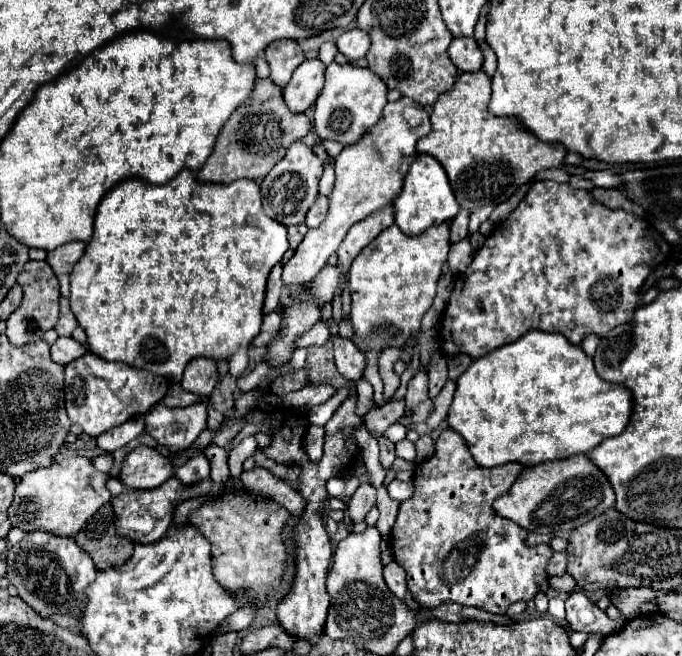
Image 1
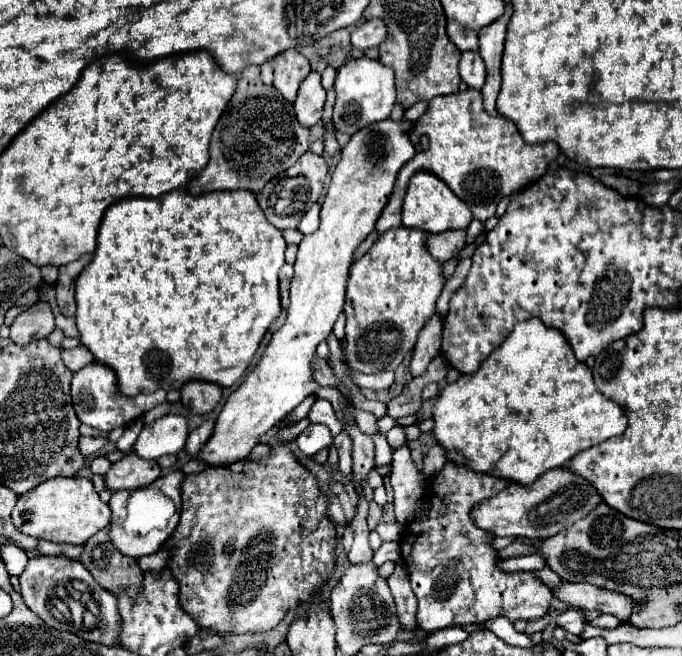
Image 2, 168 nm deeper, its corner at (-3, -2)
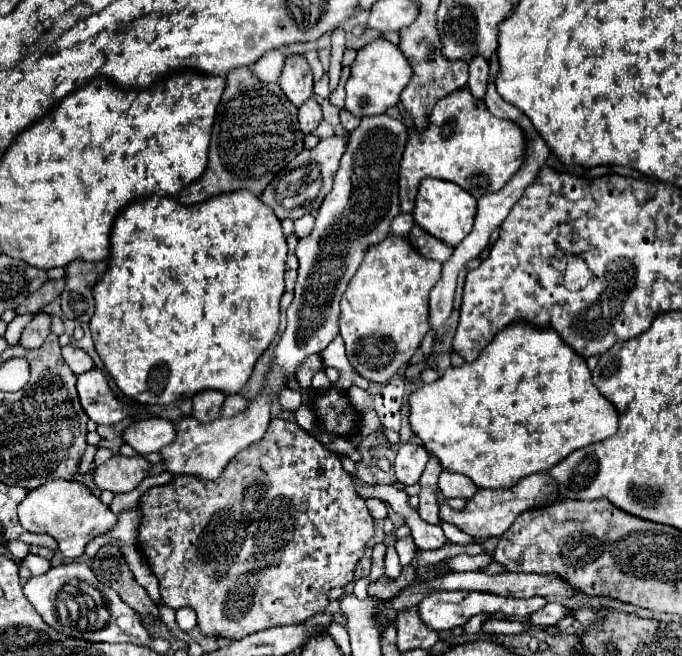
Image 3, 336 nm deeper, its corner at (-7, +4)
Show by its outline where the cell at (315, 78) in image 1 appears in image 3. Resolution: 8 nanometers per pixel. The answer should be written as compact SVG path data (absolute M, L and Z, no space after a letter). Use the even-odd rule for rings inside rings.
M312 97L298 109L298 121L300 121L300 129L304 133L312 133L318 123L322 121L322 107L320 103L316 103Z

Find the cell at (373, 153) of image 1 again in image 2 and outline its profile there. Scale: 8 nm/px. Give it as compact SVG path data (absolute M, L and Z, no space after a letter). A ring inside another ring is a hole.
M378 121L354 133L348 145L342 147L340 163L332 173L332 181L320 209L320 227L298 245L286 323L272 335L272 341L254 371L228 397L228 403L216 419L212 437L196 457L198 461L214 467L246 459L272 425L284 419L304 397L316 393L320 387L312 377L316 347L328 339L338 315L342 313L344 281L348 279L354 251L366 235L374 231L400 167L416 153L408 137L410 129L412 123L406 121Z

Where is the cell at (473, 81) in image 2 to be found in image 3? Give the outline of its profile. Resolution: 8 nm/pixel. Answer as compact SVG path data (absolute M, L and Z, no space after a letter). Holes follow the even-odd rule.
M474 57L470 61L470 79L468 79L468 89L476 99L482 99L486 93L488 85L488 61L482 57Z

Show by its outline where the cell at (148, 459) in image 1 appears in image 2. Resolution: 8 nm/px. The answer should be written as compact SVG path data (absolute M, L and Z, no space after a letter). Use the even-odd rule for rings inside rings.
M128 453L110 467L110 471L104 475L104 481L106 489L110 491L134 491L154 483L158 477L160 467L156 461L146 461L134 453Z

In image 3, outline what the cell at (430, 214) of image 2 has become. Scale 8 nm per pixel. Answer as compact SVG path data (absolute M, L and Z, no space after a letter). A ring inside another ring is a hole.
M424 179L418 187L412 215L414 215L414 223L420 225L424 231L456 247L472 231L474 215L476 215L476 199L468 191L462 191L462 187L458 187L456 183L442 179Z

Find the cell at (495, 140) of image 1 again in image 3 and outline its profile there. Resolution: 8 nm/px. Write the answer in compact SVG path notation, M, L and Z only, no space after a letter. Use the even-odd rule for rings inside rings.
M468 87L440 99L424 133L408 127L410 139L400 163L400 213L412 213L416 187L426 177L446 179L460 185L476 199L498 193L522 167L526 157L526 133L506 119L494 117L482 99L472 97Z

